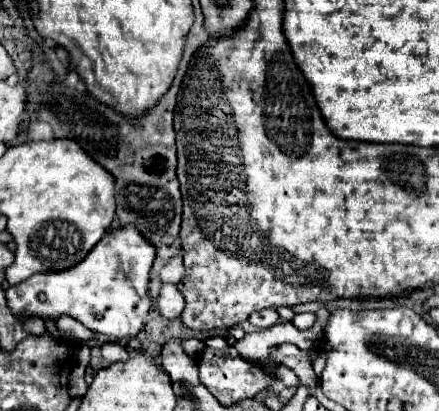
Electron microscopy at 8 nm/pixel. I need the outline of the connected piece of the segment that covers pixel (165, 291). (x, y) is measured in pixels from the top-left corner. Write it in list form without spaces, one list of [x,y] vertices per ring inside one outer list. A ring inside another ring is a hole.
[[[163,285],[159,299],[157,299],[157,309],[163,317],[173,319],[179,317],[183,311],[183,295],[177,291],[175,285]]]

